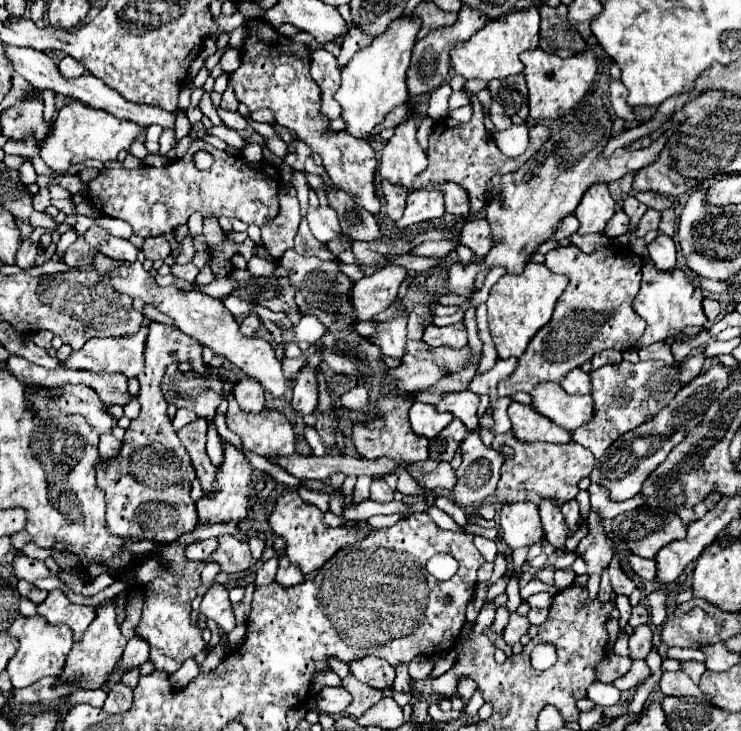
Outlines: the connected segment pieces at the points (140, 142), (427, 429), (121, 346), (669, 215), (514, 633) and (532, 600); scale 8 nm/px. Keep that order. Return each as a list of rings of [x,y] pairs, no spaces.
[[[145,133],[140,134],[131,144],[129,153],[134,155],[139,159],[143,159],[147,155],[147,150],[145,148]]]
[[[413,402],[409,410],[409,422],[413,432],[425,438],[435,438],[451,420],[453,420],[451,414],[445,414],[445,412],[441,414],[433,410],[431,404],[423,404],[423,402]]]
[[[147,326],[129,338],[91,338],[81,350],[75,350],[67,360],[61,360],[61,366],[93,372],[121,372],[127,378],[133,378],[145,364],[145,334]]]
[[[667,208],[661,212],[661,224],[659,224],[659,232],[673,236],[675,234],[675,226],[677,226],[677,216],[673,212],[673,208]]]
[[[513,612],[513,614],[509,616],[509,622],[507,622],[505,632],[503,632],[505,642],[507,642],[507,644],[515,644],[515,642],[519,642],[519,638],[521,638],[523,634],[527,634],[529,626],[531,626],[531,624],[529,624],[527,616],[521,616],[521,614]]]
[[[540,592],[531,595],[526,599],[526,602],[531,607],[549,608],[552,603],[553,597],[548,592]]]

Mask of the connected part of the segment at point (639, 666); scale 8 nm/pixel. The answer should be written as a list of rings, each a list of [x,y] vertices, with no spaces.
[[[635,660],[633,666],[631,666],[631,670],[629,670],[625,676],[621,676],[619,680],[615,680],[613,686],[623,692],[623,690],[629,690],[629,688],[639,686],[639,684],[645,682],[649,676],[651,676],[651,670],[647,668],[647,664],[645,664],[643,660]]]

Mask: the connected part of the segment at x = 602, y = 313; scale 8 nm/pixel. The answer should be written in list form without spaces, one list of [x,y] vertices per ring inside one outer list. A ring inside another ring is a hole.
[[[611,244],[591,254],[583,254],[577,246],[555,248],[545,256],[545,266],[555,274],[569,276],[569,286],[557,300],[553,318],[545,324],[529,342],[521,354],[517,368],[511,376],[497,384],[499,396],[511,396],[513,392],[531,392],[539,382],[561,382],[567,372],[583,366],[603,348],[627,350],[637,344],[645,330],[645,322],[633,314],[633,298],[641,284],[643,260],[633,250]],[[581,256],[585,256],[585,272],[581,268]]]

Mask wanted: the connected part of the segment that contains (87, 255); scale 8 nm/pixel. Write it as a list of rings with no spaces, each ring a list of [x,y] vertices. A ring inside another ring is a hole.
[[[91,226],[85,234],[77,236],[75,244],[71,244],[65,254],[63,262],[68,266],[89,266],[95,262],[95,256],[103,254],[113,260],[121,262],[135,262],[137,260],[137,248],[123,238],[111,236],[107,230],[99,226]]]

